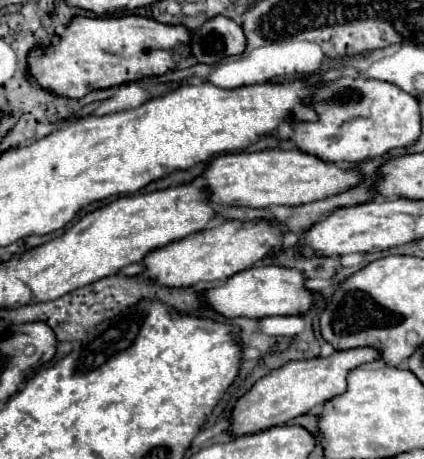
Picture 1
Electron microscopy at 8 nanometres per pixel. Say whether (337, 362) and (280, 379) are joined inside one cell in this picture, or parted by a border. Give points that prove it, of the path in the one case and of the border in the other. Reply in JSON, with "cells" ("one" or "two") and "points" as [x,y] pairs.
{"cells":"one","points":[[308,366]]}

